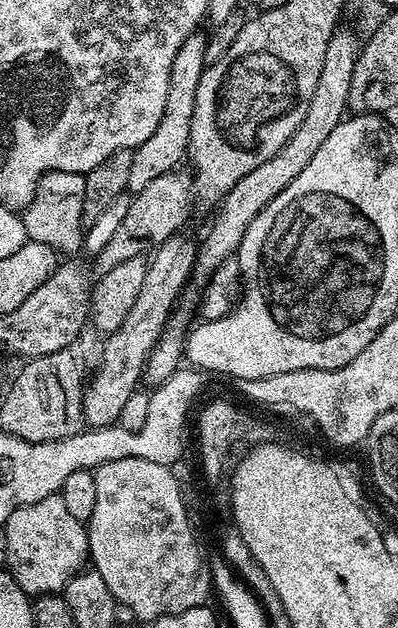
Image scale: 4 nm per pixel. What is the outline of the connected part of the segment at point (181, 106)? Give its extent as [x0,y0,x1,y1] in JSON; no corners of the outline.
[128,30,209,193]

